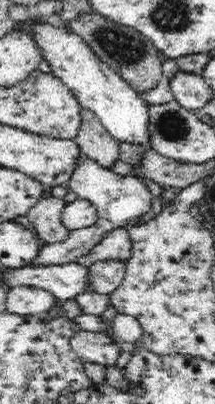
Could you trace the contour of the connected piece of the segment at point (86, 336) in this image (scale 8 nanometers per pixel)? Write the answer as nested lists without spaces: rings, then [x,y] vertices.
[[[82,329],[71,334],[69,346],[83,361],[107,366],[113,365],[120,353],[119,347],[105,333]]]

